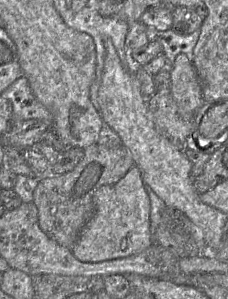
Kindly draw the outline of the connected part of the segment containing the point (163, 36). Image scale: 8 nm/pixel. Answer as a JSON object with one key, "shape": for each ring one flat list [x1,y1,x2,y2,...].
{"shape":[[147,27,148,41,157,41,163,48,163,53,173,65,179,54,185,54,193,62,193,50,200,36,200,29,188,35,181,35,172,29,160,31,154,27]]}

